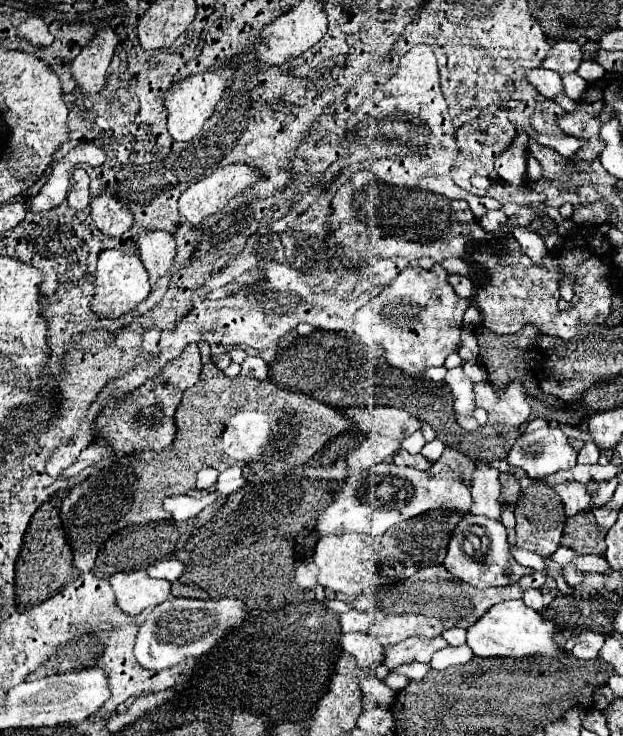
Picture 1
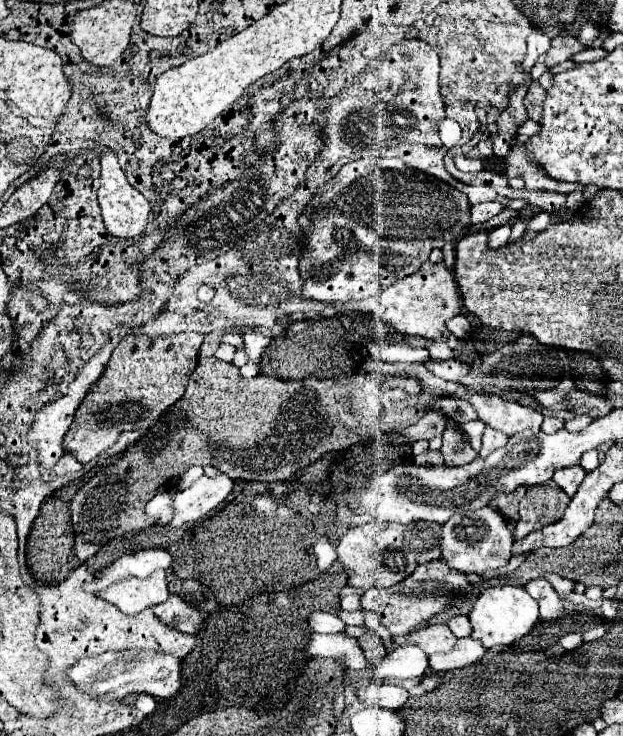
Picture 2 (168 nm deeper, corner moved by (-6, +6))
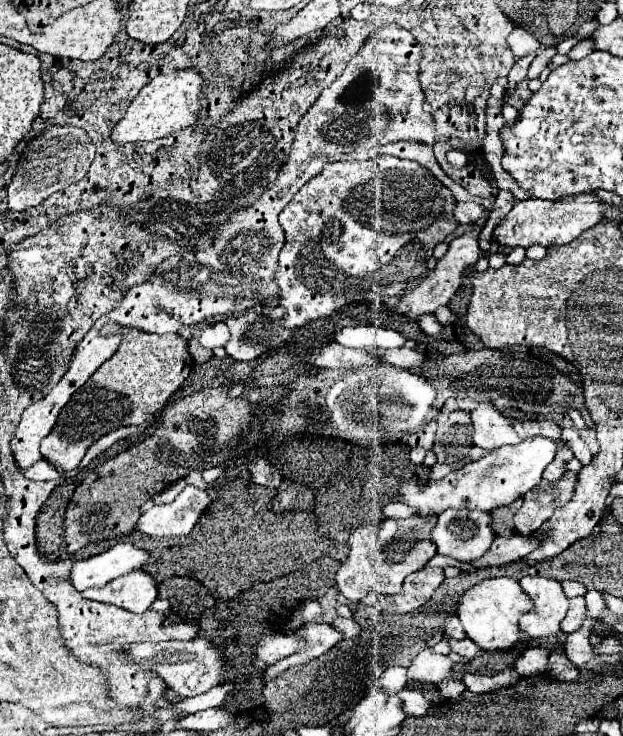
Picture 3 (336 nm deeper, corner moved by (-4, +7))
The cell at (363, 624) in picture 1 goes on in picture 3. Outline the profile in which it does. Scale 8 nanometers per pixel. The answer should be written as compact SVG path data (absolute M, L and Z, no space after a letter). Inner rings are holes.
M337 616L331 626L333 626L335 630L339 630L339 632L343 634L343 638L353 638L353 636L357 636L357 634L361 632L359 624L357 624L353 618L341 618L341 616Z

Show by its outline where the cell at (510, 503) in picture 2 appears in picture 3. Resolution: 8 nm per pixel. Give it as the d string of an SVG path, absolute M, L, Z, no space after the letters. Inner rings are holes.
M513 506L497 508L491 514L491 518L493 518L493 532L499 534L499 536L511 536L515 532L513 530L513 514L515 514Z

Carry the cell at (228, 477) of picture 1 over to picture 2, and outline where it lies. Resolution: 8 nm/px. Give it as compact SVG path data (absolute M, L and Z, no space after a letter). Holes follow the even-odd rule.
M219 471L217 477L203 475L189 489L181 491L173 499L175 517L171 521L173 527L181 527L187 521L201 519L211 509L215 509L233 489L233 481Z

